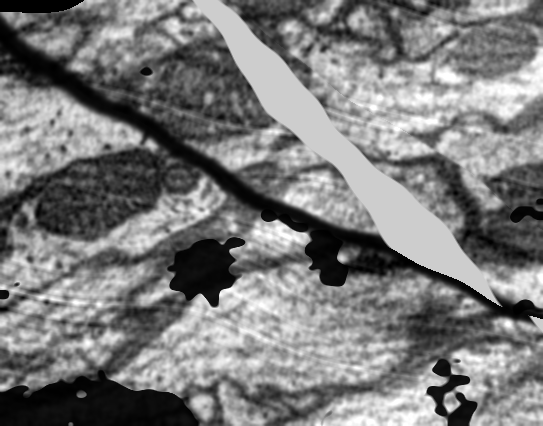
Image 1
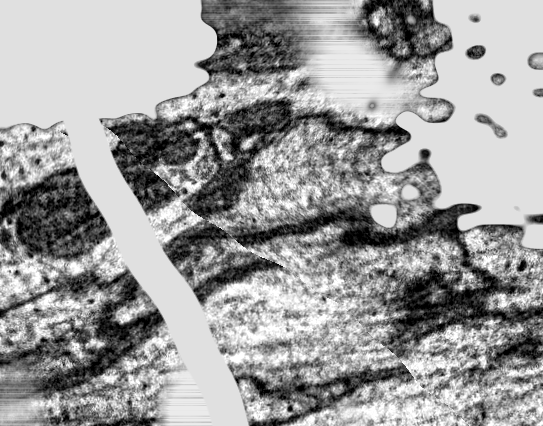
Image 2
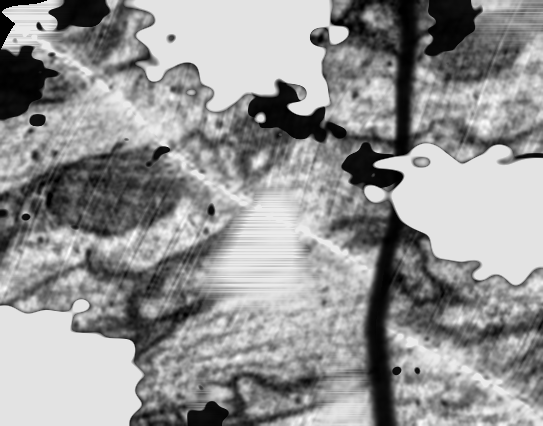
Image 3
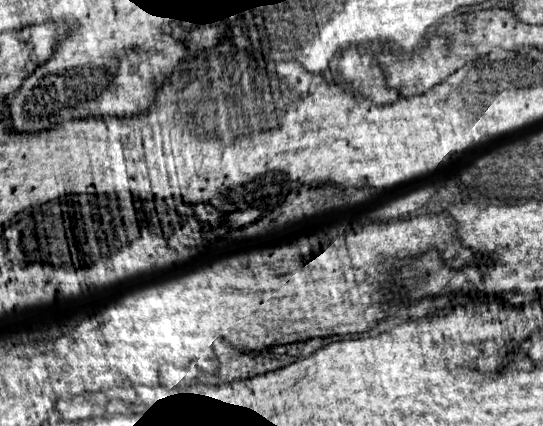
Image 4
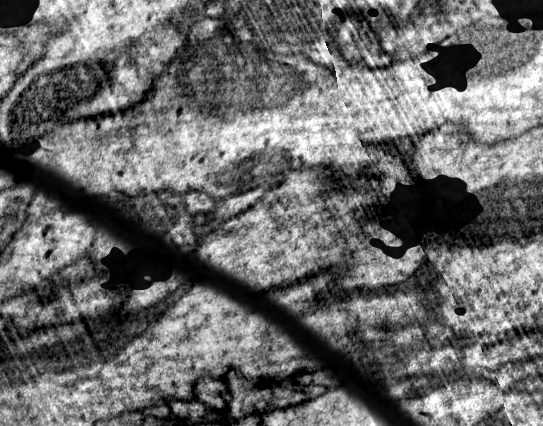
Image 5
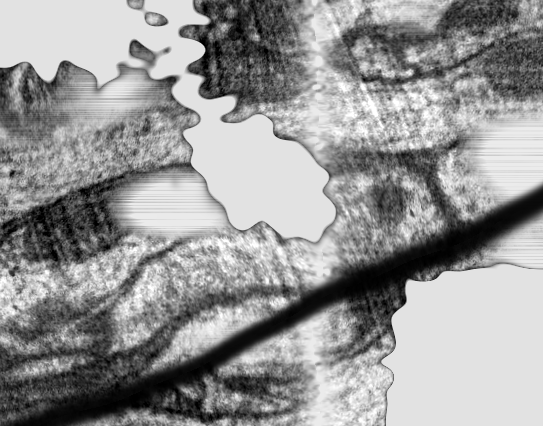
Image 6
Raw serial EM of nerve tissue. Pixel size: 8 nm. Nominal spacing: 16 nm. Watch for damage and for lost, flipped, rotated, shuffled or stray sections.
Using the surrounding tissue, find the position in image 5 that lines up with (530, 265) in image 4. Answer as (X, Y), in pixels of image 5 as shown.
(499, 310)

